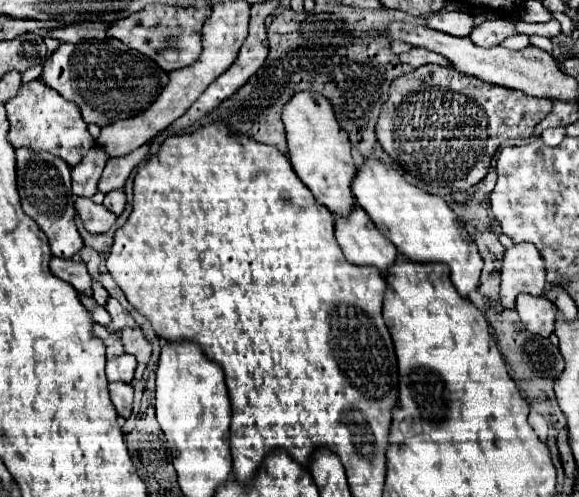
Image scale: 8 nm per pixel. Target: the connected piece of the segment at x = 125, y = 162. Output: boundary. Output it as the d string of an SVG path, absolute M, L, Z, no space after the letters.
M148 143L142 145L140 149L124 155L124 157L118 157L118 159L110 159L102 171L102 177L98 181L98 191L100 193L108 193L108 191L114 191L114 189L122 189L128 175L132 173L132 169L142 163L146 159L146 153L148 153Z

